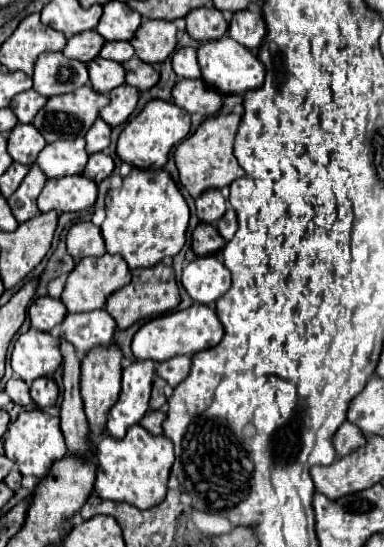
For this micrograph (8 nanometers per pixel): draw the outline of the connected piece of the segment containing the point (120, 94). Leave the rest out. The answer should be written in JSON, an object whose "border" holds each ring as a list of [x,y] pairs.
{"border":[[[122,84],[116,90],[112,90],[108,96],[110,96],[110,104],[100,110],[100,118],[114,128],[126,122],[128,116],[134,112],[138,102],[138,90],[128,84]]]}

